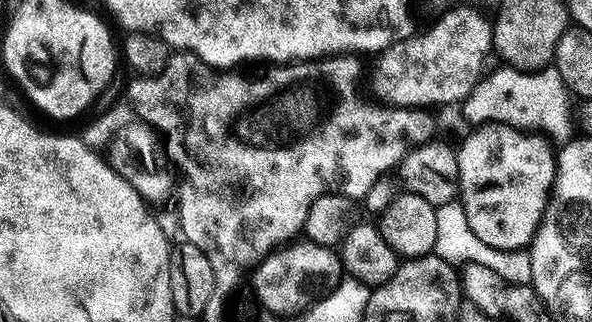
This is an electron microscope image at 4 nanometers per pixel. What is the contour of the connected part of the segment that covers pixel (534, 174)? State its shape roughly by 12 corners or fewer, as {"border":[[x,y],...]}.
{"border":[[484,123],[457,144],[468,225],[529,248],[554,183],[540,134]]}

